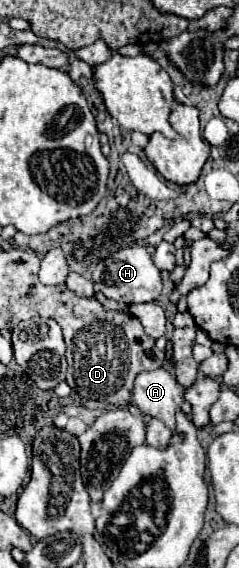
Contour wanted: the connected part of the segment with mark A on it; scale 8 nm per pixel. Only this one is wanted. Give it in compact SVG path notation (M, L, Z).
M164 367L138 373L132 389L132 403L146 415L158 417L170 429L174 429L176 409L190 415L190 405L184 401L184 391L178 387L174 375Z

